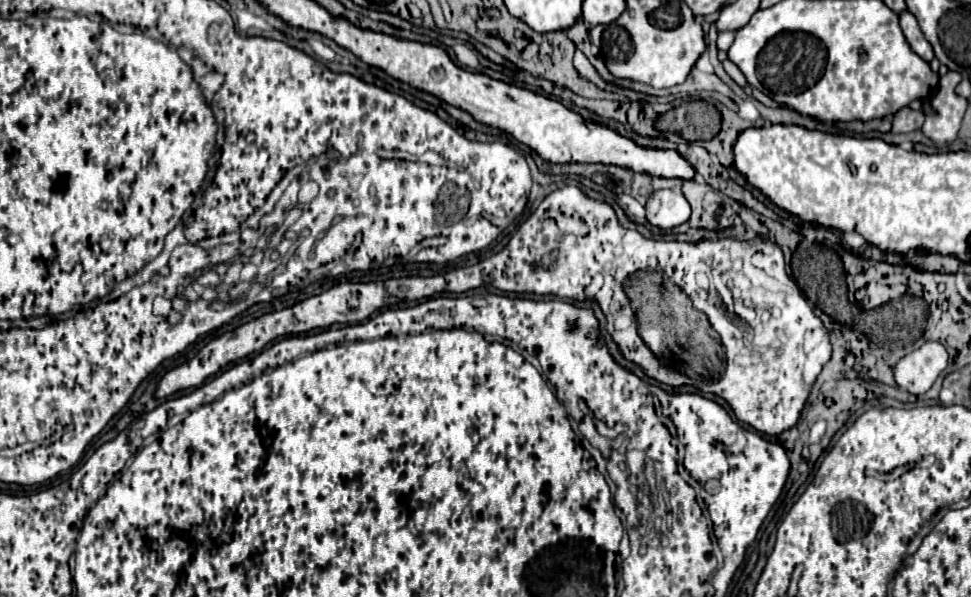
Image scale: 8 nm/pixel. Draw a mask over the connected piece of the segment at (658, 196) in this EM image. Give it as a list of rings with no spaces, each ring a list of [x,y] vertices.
[[[660,189],[648,197],[646,219],[660,229],[672,229],[690,219],[690,205],[682,191]]]

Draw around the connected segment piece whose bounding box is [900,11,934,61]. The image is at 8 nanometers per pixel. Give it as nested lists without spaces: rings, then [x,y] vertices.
[[[902,11],[902,13],[900,13],[900,27],[902,27],[902,31],[904,31],[904,35],[906,35],[906,41],[910,43],[912,51],[918,53],[922,59],[932,61],[934,51],[932,51],[930,43],[926,41],[926,37],[922,35],[922,31],[920,31],[918,21],[914,19],[914,15],[910,15],[908,11]]]

